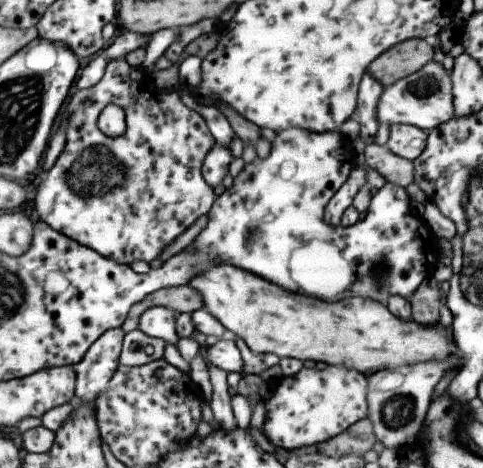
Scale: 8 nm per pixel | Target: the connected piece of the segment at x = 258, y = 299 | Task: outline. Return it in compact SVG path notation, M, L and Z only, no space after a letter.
M217 264L188 285L195 287L202 296L207 309L227 330L244 341L257 354L274 354L279 358L296 357L300 361L326 361L330 365L344 365L346 369L356 369L360 373L372 369L395 368L424 362L444 362L456 352L452 331L443 325L428 327L412 320L394 317L382 303L363 297L344 299L338 303L324 303L318 299L302 297L286 291L283 287L270 283L252 272L230 264Z

